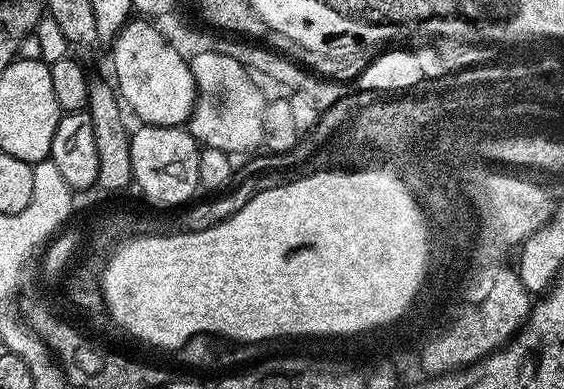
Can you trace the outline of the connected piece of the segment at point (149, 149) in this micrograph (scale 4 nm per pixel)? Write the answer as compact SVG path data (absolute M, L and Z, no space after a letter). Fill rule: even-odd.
M142 124L135 127L130 133L130 149L132 150L132 170L134 171L133 183L138 184L142 196L150 204L159 204L159 209L170 210L177 204L186 206L194 199L194 191L199 191L200 178L200 144L190 136L185 127L169 128L168 126L156 126L155 124Z

